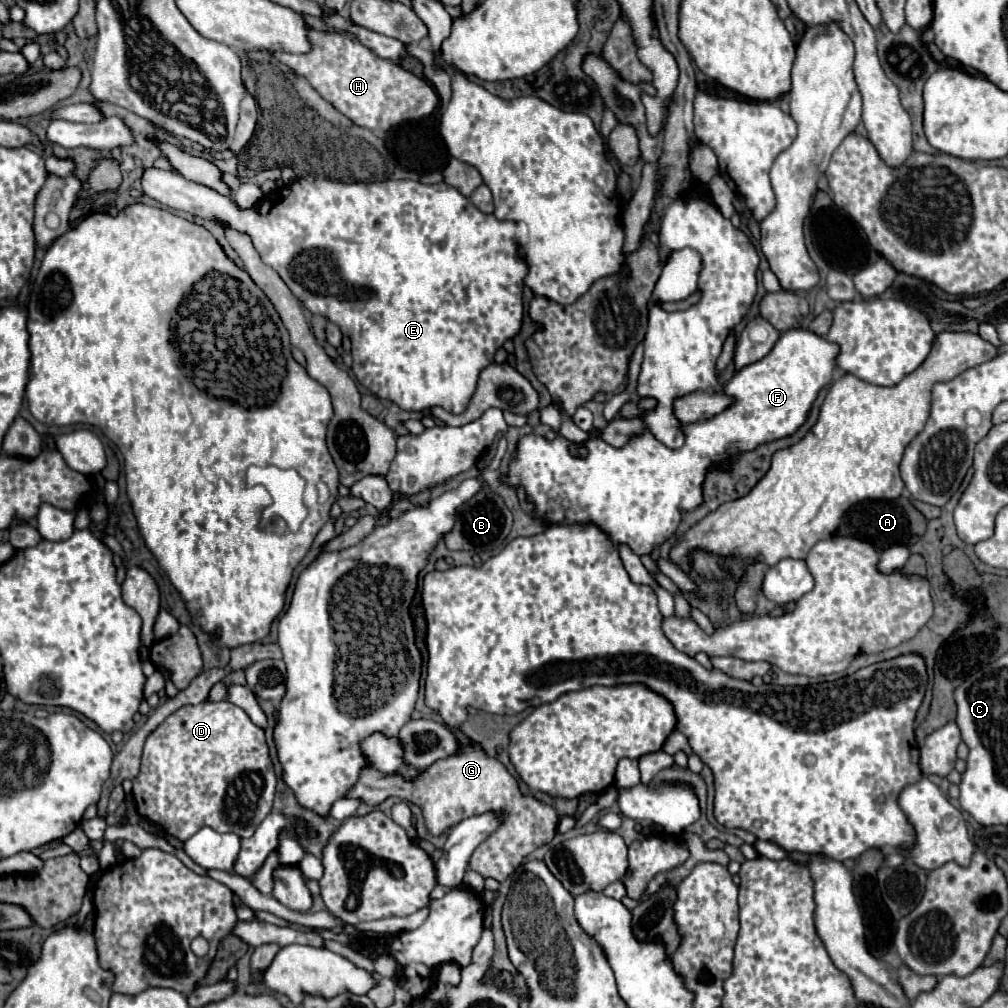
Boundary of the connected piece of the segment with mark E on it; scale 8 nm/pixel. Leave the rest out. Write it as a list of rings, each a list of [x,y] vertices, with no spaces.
[[[149,167],[149,169],[145,169],[143,171],[143,177],[141,177],[141,189],[143,189],[143,193],[147,195],[147,197],[151,197],[151,199],[155,199],[155,201],[159,201],[159,203],[163,203],[163,205],[169,205],[171,209],[181,209],[181,211],[189,211],[189,213],[193,213],[193,215],[199,215],[199,217],[203,217],[203,219],[211,219],[211,221],[215,221],[215,223],[219,223],[219,219],[221,221],[225,221],[229,227],[233,227],[233,229],[237,229],[237,231],[245,231],[247,235],[251,235],[251,239],[253,239],[253,245],[255,245],[255,249],[259,251],[259,255],[261,255],[261,259],[265,261],[265,263],[269,263],[279,275],[281,275],[281,279],[287,283],[287,287],[293,291],[293,295],[305,305],[305,309],[309,309],[313,315],[323,315],[325,319],[329,319],[331,323],[335,323],[339,329],[341,329],[341,333],[345,335],[345,337],[349,337],[351,339],[351,353],[353,353],[353,373],[355,373],[355,377],[357,377],[357,381],[363,385],[363,387],[367,387],[373,395],[377,395],[377,397],[381,397],[381,399],[387,399],[387,401],[393,401],[393,403],[397,403],[401,409],[405,409],[405,411],[429,411],[431,407],[443,407],[445,411],[449,411],[449,413],[455,413],[455,415],[459,415],[459,413],[463,413],[465,409],[467,409],[467,403],[471,401],[471,395],[475,393],[475,385],[477,385],[477,377],[479,377],[479,373],[487,367],[487,365],[491,365],[493,363],[493,357],[495,357],[495,353],[503,347],[503,343],[505,341],[509,341],[509,339],[513,339],[517,333],[519,333],[519,329],[521,329],[521,321],[523,321],[523,299],[521,299],[521,295],[523,295],[523,279],[525,279],[525,275],[527,275],[527,271],[529,271],[529,265],[527,265],[527,261],[525,261],[525,257],[521,257],[519,255],[519,249],[521,247],[525,247],[527,243],[529,243],[529,239],[527,239],[527,225],[521,221],[501,221],[501,219],[497,219],[495,215],[487,215],[487,213],[481,213],[467,197],[463,197],[455,187],[451,187],[451,185],[447,185],[447,183],[437,183],[437,185],[421,185],[421,183],[417,183],[417,181],[411,181],[411,179],[385,179],[385,181],[373,181],[373,183],[361,183],[361,181],[357,181],[357,183],[341,183],[341,181],[331,181],[331,179],[315,179],[315,181],[307,181],[307,179],[297,179],[297,181],[293,181],[291,185],[285,185],[285,187],[281,187],[281,189],[277,189],[277,191],[273,191],[269,197],[265,195],[265,199],[263,199],[263,203],[259,201],[255,207],[251,207],[251,209],[237,209],[235,207],[235,203],[233,203],[233,199],[231,197],[223,197],[223,195],[219,195],[217,191],[213,191],[213,189],[209,189],[209,187],[203,187],[203,185],[197,185],[197,183],[191,183],[191,181],[187,181],[183,175],[179,175],[179,173],[173,173],[173,171],[161,171],[161,169],[155,169],[155,167]]]

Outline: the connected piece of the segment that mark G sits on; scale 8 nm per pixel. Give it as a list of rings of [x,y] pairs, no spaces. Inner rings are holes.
[[[455,731],[453,735],[459,743],[459,753],[447,759],[439,759],[431,767],[421,769],[415,779],[407,781],[401,773],[381,773],[377,769],[367,767],[363,769],[359,783],[351,787],[347,797],[357,797],[369,805],[379,805],[383,799],[391,795],[403,801],[411,801],[423,809],[427,829],[433,835],[441,835],[455,823],[473,817],[475,813],[485,811],[501,813],[503,825],[487,841],[483,841],[481,847],[475,849],[469,867],[481,873],[483,877],[495,877],[499,881],[505,881],[521,863],[525,863],[525,859],[537,847],[553,839],[559,821],[557,811],[549,803],[523,795],[519,791],[517,779],[507,771],[507,767],[495,757],[489,757],[477,741],[467,737],[463,731]]]

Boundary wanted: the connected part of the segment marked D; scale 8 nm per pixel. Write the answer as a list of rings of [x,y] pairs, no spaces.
[[[221,701],[221,703],[199,703],[199,705],[185,705],[179,711],[175,711],[173,715],[169,715],[169,719],[165,719],[145,741],[143,747],[143,757],[141,757],[141,771],[139,775],[133,779],[133,799],[135,799],[135,809],[137,813],[147,819],[151,825],[163,829],[165,833],[177,837],[177,839],[189,839],[191,835],[195,835],[201,827],[211,827],[219,833],[235,833],[241,839],[249,839],[255,833],[255,827],[259,827],[259,823],[267,817],[267,813],[271,811],[273,805],[273,797],[275,797],[275,773],[273,773],[273,765],[269,761],[269,747],[265,743],[265,733],[261,727],[253,725],[253,721],[247,717],[247,713],[243,709],[239,709],[233,703]]]

